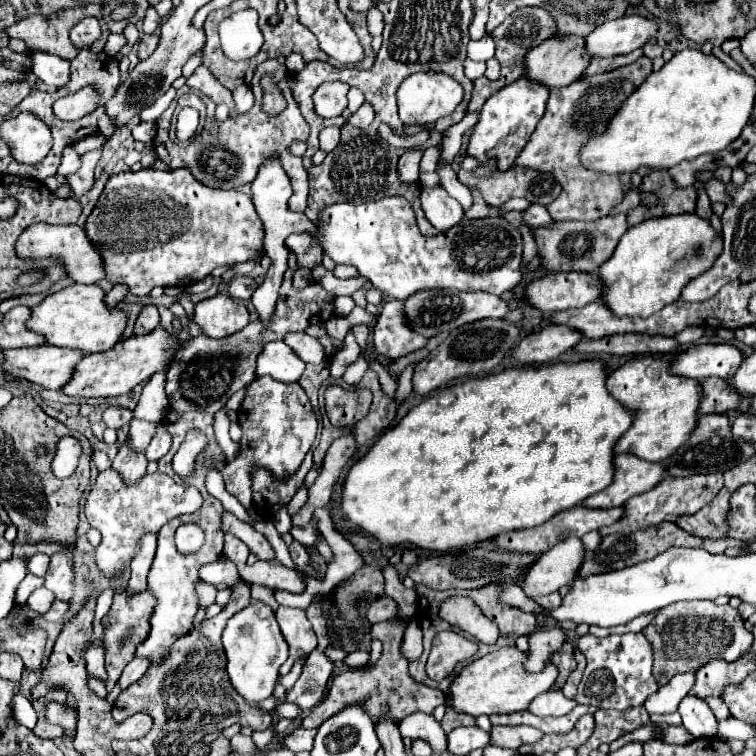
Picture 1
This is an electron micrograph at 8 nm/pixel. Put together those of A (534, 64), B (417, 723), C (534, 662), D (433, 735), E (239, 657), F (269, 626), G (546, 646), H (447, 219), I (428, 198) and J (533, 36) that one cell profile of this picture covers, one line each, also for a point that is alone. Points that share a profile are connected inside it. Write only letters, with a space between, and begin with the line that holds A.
A
B D
C G
E F
H I
J

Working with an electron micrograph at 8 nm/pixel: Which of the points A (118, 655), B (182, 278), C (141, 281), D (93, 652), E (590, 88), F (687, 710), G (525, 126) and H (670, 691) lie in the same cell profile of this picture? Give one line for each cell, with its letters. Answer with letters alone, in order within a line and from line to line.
A
B C
D
E
F
G
H

